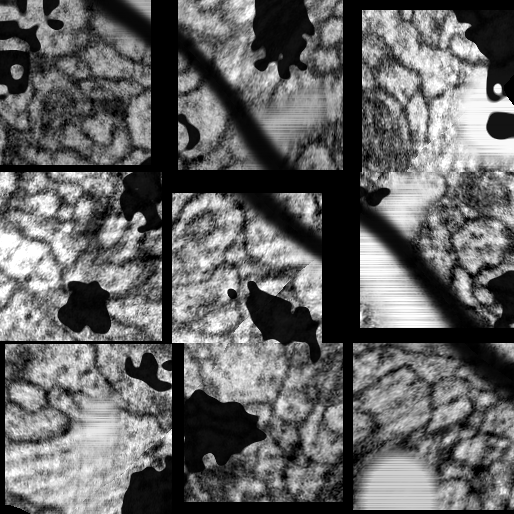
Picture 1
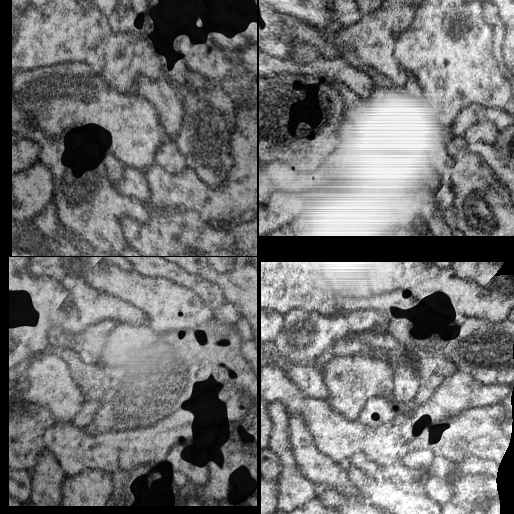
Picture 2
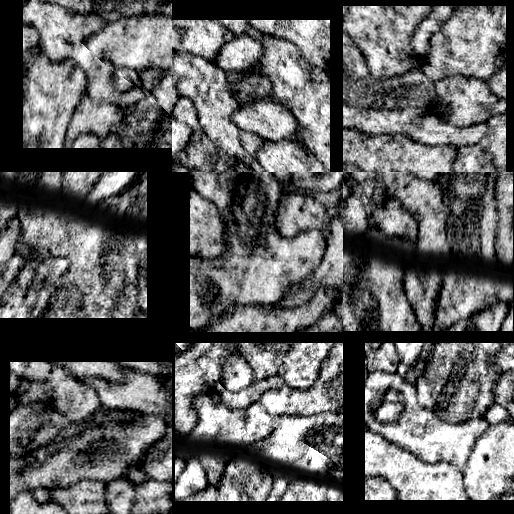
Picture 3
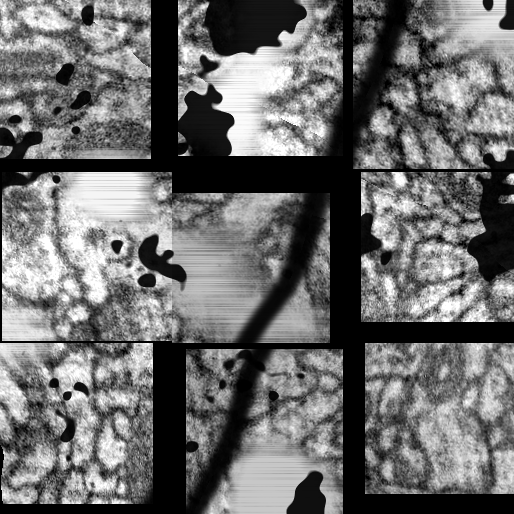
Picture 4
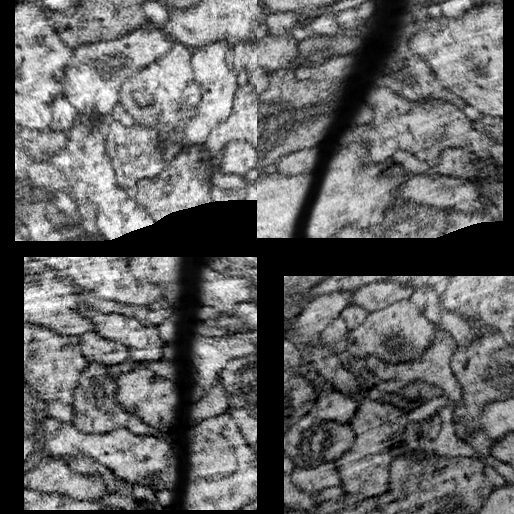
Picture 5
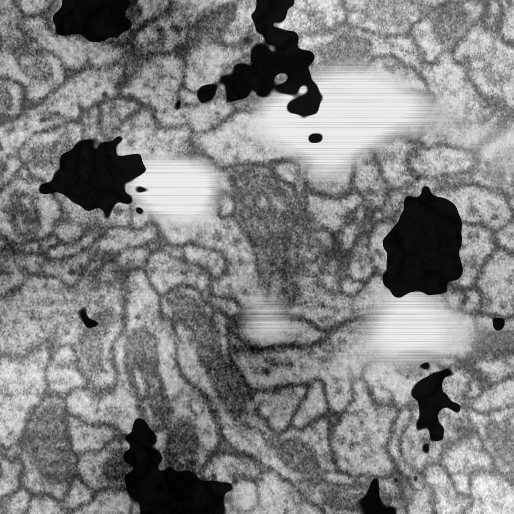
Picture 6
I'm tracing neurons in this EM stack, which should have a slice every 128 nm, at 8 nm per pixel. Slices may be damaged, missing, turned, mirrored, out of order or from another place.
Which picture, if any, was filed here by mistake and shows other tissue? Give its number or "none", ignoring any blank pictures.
none

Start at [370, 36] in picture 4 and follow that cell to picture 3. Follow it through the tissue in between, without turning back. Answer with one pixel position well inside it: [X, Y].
[280, 347]

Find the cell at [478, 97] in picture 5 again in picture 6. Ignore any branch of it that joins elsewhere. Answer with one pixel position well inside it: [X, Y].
[277, 407]

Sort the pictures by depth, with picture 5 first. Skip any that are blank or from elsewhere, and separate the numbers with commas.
5, 1, 2, 4, 3, 6

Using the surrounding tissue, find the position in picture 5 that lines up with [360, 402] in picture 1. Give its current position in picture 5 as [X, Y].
[150, 81]

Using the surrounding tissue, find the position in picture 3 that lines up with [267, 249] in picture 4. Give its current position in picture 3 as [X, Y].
[368, 174]

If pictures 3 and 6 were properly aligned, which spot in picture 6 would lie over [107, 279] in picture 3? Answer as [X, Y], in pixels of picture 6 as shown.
[88, 378]

